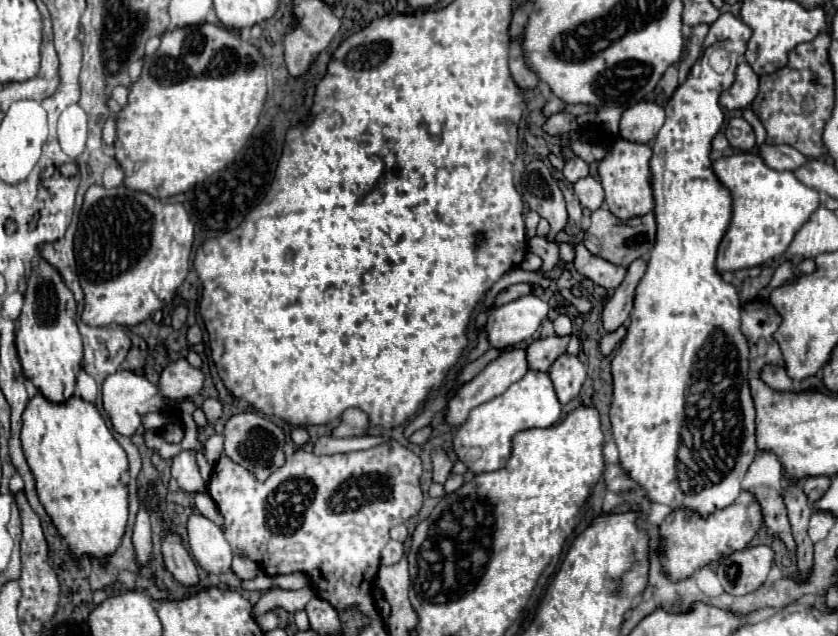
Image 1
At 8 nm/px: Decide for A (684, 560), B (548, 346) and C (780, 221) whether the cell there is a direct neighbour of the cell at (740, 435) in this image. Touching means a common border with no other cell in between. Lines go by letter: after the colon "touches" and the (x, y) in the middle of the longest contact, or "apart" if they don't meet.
A: touches (711, 512)
B: apart
C: touches (728, 190)

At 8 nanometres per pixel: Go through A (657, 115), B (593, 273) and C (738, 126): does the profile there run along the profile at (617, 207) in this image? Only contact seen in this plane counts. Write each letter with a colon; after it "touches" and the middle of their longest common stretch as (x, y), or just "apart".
A: touches (634, 142)
B: apart
C: apart

